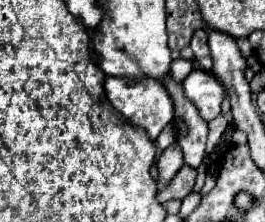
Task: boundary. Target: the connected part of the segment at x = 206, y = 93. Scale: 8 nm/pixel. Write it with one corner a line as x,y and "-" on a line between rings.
192,70
182,84
186,98
190,98
198,106
198,110
208,122
220,114
226,90
222,88
220,80
214,74
204,70

